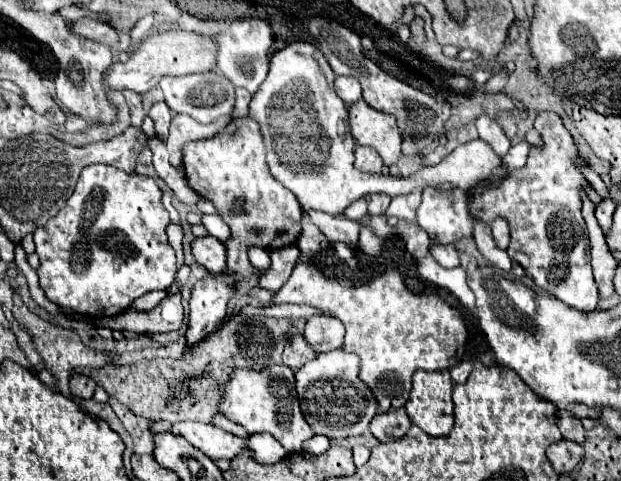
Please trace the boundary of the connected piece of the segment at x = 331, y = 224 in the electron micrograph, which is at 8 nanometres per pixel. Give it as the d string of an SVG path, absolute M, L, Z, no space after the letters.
M310 210L306 212L312 223L314 223L324 237L330 237L330 243L342 241L346 245L352 245L358 241L358 229L360 225L350 219L336 219L334 215L321 211Z

